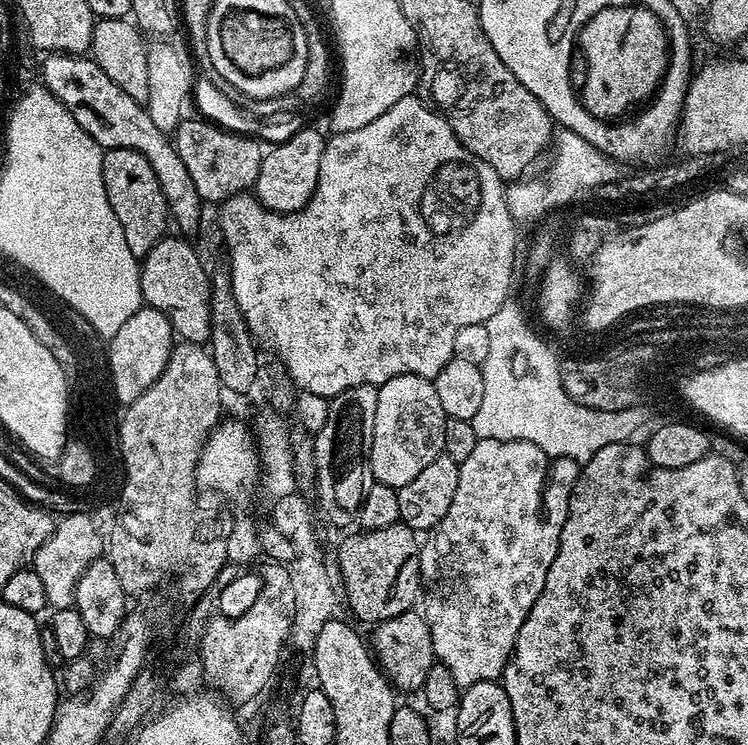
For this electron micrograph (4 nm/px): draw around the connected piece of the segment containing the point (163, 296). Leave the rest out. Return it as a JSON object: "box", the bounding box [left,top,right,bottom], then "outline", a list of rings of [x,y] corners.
{"box":[140,235,211,345],"outline":[[[165,235],[142,258],[140,264],[140,285],[144,295],[143,303],[156,308],[168,316],[173,333],[181,341],[190,344],[207,345],[211,338],[211,288],[209,269],[204,269],[200,256],[179,235]]]}

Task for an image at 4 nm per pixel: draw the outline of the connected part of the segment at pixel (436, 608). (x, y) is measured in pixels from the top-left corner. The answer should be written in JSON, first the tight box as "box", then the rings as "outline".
{"box":[420,440,581,690],"outline":[[[477,440],[474,450],[460,461],[458,474],[458,490],[454,493],[454,502],[450,502],[450,510],[446,510],[446,518],[438,522],[438,526],[423,537],[420,545],[420,582],[422,585],[422,615],[428,623],[432,655],[450,674],[454,674],[454,682],[463,690],[474,686],[474,682],[487,680],[499,681],[504,675],[504,668],[512,658],[514,642],[518,642],[518,630],[522,630],[522,622],[530,614],[534,602],[538,602],[538,594],[542,594],[542,586],[546,586],[546,574],[550,574],[550,562],[554,562],[554,554],[560,549],[562,526],[568,517],[570,494],[580,476],[581,465],[569,456],[547,456],[538,446],[521,440]]]}

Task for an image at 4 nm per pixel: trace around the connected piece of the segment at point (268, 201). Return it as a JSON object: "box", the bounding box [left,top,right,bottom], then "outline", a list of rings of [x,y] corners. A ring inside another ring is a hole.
{"box":[254,126,326,212],"outline":[[[304,126],[299,132],[280,143],[273,143],[265,151],[262,166],[254,185],[254,195],[272,212],[297,212],[310,202],[318,186],[318,170],[322,166],[322,150],[326,143],[325,133]]]}

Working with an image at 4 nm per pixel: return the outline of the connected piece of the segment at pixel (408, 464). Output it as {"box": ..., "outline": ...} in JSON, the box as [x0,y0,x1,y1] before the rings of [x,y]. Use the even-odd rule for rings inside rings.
{"box":[368,374,448,488],"outline":[[[402,374],[377,387],[378,407],[374,413],[374,434],[368,471],[371,479],[391,488],[406,486],[434,458],[444,455],[448,420],[438,402],[435,383],[429,377]]]}

